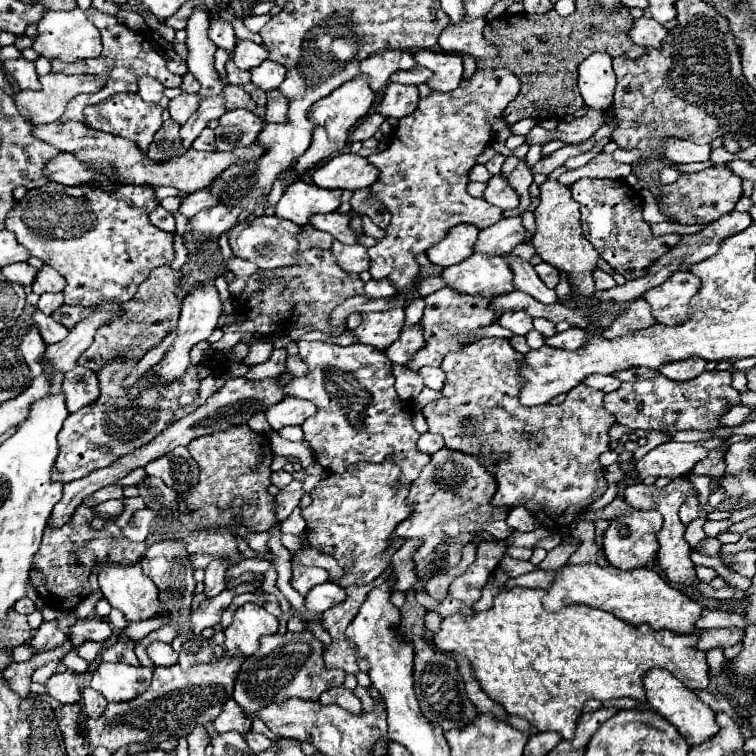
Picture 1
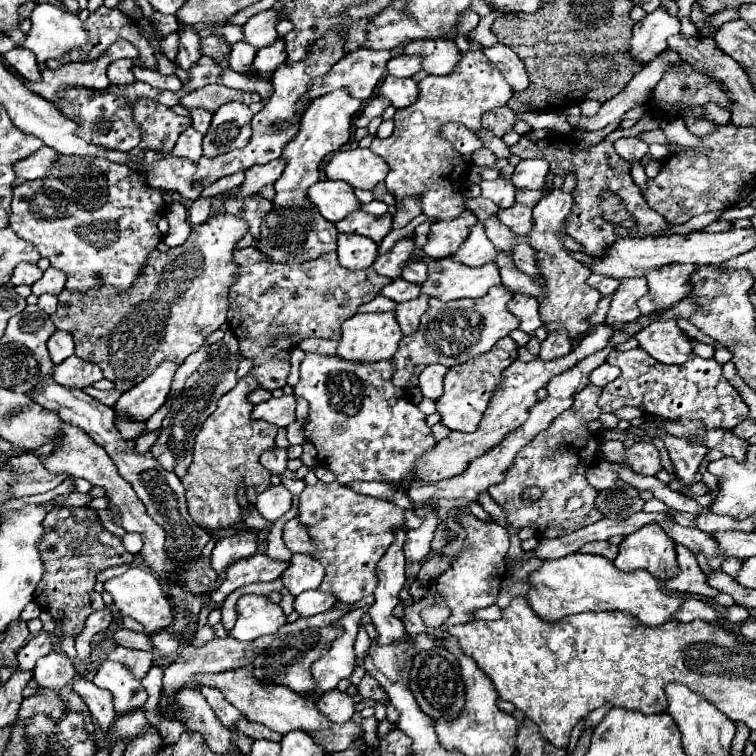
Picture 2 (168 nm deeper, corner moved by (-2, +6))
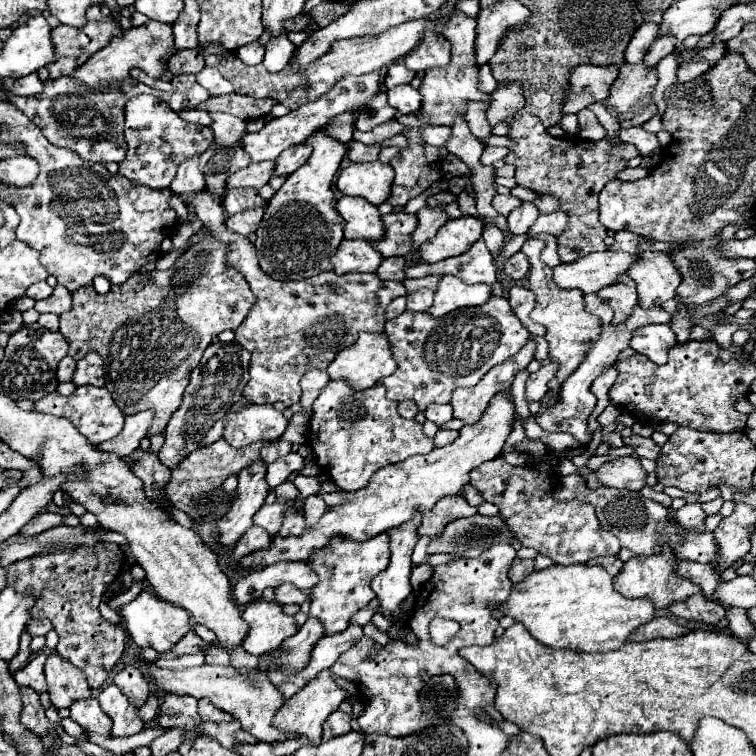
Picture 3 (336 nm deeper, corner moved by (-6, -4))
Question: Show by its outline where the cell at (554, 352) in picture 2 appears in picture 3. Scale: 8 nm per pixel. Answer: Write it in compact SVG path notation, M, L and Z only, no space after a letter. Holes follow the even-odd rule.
M549 362L545 366L541 366L537 372L533 372L527 380L527 390L525 390L525 396L529 402L533 400L541 400L545 394L547 394L547 384L551 378L555 378L559 370L559 364L557 362Z

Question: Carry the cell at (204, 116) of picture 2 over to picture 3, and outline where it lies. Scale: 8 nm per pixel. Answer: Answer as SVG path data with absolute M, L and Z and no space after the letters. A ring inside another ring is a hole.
M183 110L179 116L187 122L199 124L199 126L211 126L211 116L205 110Z

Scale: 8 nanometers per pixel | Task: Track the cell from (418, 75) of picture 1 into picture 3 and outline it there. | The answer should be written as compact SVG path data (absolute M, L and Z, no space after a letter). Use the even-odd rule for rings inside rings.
M395 62L389 66L387 76L385 76L385 88L395 88L399 84L409 84L415 78L415 72L405 68L403 62Z

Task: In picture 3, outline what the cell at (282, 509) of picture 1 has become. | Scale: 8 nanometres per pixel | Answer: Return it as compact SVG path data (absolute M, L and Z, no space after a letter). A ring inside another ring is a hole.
M273 502L273 504L263 504L259 508L259 512L253 516L253 522L255 526L261 526L265 528L271 536L275 536L281 528L281 522L285 518L285 510L287 510L287 504L285 502Z

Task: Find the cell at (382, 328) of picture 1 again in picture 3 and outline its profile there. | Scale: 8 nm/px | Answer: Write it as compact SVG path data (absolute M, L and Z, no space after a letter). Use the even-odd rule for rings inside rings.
M359 332L355 344L343 348L327 368L329 378L347 378L353 388L371 388L397 368L385 332Z

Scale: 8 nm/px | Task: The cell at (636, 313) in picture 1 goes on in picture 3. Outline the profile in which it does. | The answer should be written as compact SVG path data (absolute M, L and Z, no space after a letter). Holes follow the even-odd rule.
M623 276L623 280L619 280L619 284L615 284L615 288L603 288L603 292L597 292L599 296L603 296L609 306L615 312L615 318L611 320L613 326L621 326L627 322L627 318L631 316L635 304L639 302L637 296L637 288L635 282L629 276Z

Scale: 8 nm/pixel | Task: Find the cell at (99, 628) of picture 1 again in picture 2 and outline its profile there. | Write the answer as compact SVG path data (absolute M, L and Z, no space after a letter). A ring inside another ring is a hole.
M123 628L123 630L115 632L115 638L117 638L119 646L127 646L127 648L133 648L133 650L153 650L151 638L145 632L137 634L137 632Z

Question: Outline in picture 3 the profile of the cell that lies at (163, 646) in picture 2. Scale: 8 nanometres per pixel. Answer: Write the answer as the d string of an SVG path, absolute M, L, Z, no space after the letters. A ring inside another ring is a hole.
M189 630L173 648L171 648L171 652L173 654L195 654L199 648L203 646L203 640L193 632L193 630Z

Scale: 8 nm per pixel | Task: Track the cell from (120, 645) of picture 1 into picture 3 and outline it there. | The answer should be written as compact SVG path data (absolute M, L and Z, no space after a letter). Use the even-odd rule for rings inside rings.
M125 666L121 672L113 678L115 684L119 684L121 692L133 702L143 706L149 694L149 678L143 676L143 670L137 666Z

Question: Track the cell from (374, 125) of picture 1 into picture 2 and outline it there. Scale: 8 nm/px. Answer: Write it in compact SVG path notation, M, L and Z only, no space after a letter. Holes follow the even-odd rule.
M373 96L373 98L365 104L363 112L357 116L355 126L357 126L357 128L365 128L365 126L369 126L369 122L371 122L375 116L381 116L383 110L385 110L387 106L391 106L391 104L387 102L387 98L383 98L383 96Z

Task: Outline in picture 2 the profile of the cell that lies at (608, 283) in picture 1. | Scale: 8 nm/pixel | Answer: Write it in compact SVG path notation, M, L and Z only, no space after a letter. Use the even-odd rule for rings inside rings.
M591 274L591 276L587 278L587 284L591 284L591 288L599 290L601 296L611 296L611 294L617 290L617 286L619 286L617 280L603 278L603 276L599 276L599 274Z

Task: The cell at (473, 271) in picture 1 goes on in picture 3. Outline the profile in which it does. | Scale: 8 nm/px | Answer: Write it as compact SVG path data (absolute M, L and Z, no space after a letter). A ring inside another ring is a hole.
M447 274L441 278L435 292L435 302L429 314L443 316L465 306L481 306L491 298L491 284L465 284L461 278Z

